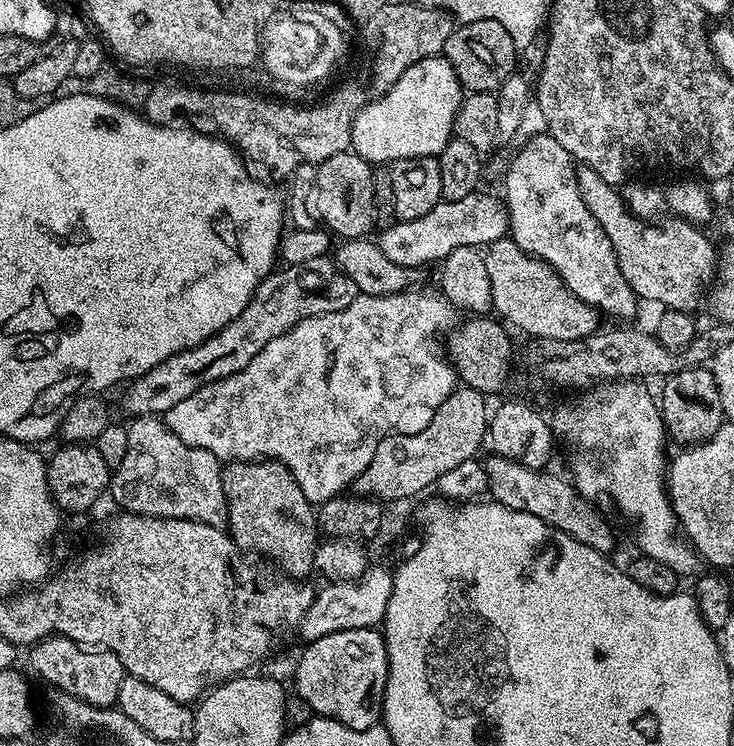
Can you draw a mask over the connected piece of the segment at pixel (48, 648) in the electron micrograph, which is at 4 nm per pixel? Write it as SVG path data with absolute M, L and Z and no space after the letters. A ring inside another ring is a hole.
M47 636L31 645L29 652L33 670L46 683L53 684L57 693L65 692L95 708L111 708L116 704L126 673L112 652L83 647L65 636Z

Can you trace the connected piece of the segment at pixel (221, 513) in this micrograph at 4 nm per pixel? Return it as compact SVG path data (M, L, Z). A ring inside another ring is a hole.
M145 416L139 423L127 425L128 441L126 442L126 458L122 458L122 466L115 468L115 475L120 480L120 497L117 498L117 509L132 512L136 516L165 516L168 520L197 520L215 528L224 528L228 523L228 503L224 493L224 473L222 462L210 450L202 450L198 446L186 446L180 438L164 425L159 416Z

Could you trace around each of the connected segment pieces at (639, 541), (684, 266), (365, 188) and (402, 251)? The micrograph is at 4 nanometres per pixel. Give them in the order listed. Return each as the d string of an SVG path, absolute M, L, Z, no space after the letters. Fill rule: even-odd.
M644 382L605 383L589 391L589 396L573 408L558 409L550 416L550 423L553 433L559 439L561 436L572 451L568 456L572 467L570 479L580 495L589 502L613 500L617 510L636 523L636 544L640 547L637 549L643 555L658 558L658 562L666 562L670 570L688 578L691 572L701 571L702 561L695 548L678 535L666 483L664 419L660 417L657 397L648 393L646 385Z
M579 167L576 177L583 202L610 238L622 276L634 290L637 299L656 302L667 309L693 313L699 300L701 303L705 287L715 277L718 259L716 246L708 240L704 230L691 221L673 216L663 222L645 222L629 211L623 195L594 170Z
M354 151L334 154L334 158L326 158L316 165L318 196L316 214L322 221L323 227L329 233L340 235L340 238L364 238L369 235L372 223L376 220L376 180L372 177L373 165L362 159Z
M477 190L471 192L466 198L458 198L457 200L441 199L440 203L434 206L434 210L430 210L430 214L422 214L422 218L392 222L392 225L381 236L378 236L378 243L386 254L386 258L390 258L390 262L398 262L398 266L423 269L424 264L434 262L436 264L444 261L450 252L458 247L479 249L481 246L493 244L495 240L505 239L510 232L508 205L499 195L491 196L490 193L484 191Z

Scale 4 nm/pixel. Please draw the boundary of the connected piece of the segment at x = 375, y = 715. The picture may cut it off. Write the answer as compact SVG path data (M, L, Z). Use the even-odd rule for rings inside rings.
M376 628L338 630L307 645L296 664L296 692L318 716L337 720L350 730L375 728L384 715L388 651Z

